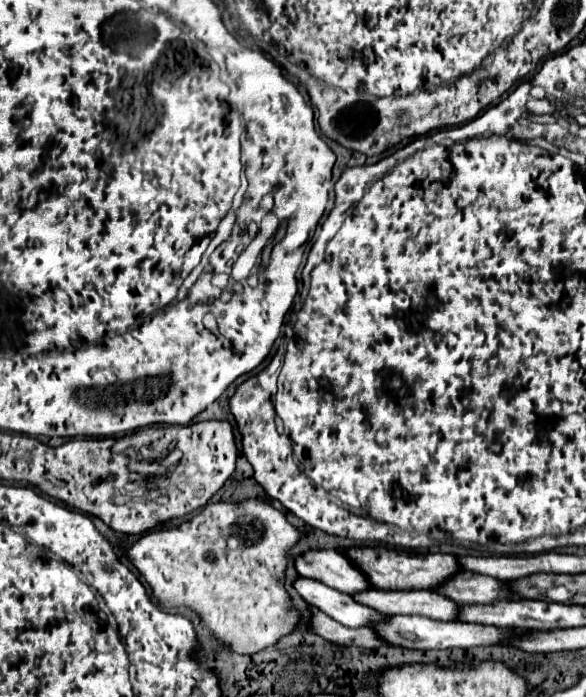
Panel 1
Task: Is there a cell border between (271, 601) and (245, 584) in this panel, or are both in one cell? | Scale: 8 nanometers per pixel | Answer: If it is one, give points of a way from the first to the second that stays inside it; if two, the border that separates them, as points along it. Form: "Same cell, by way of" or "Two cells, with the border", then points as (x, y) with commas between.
Same cell, by way of (258, 591)

